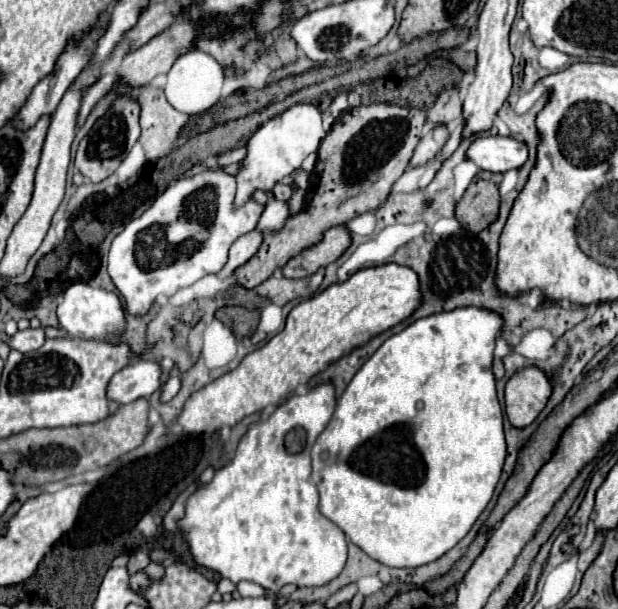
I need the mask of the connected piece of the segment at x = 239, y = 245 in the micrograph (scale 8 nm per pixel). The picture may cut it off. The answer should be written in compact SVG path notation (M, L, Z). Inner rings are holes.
M250 231L250 233L242 235L242 237L238 237L238 239L234 241L234 245L230 247L230 257L228 257L224 269L222 269L220 273L216 273L216 277L218 277L218 279L230 277L236 267L244 265L244 263L258 251L262 239L264 239L264 235L258 233L258 231Z

